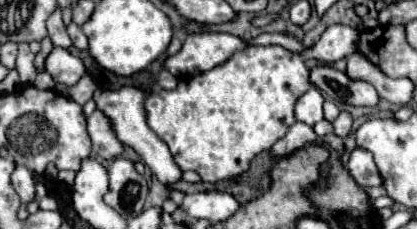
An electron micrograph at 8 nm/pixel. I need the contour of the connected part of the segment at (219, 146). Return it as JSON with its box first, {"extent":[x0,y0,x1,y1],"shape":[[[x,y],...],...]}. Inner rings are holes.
{"extent":[145,26,359,182],"shape":[[[329,26],[319,38],[319,42],[311,48],[305,48],[303,52],[289,52],[281,46],[247,46],[245,50],[235,52],[225,64],[215,66],[209,72],[179,78],[175,90],[151,92],[145,100],[147,124],[169,146],[181,170],[195,170],[203,182],[235,178],[249,168],[249,162],[259,152],[269,150],[295,124],[295,102],[309,88],[313,88],[305,60],[313,56],[347,58],[351,52],[355,52],[355,38],[359,38],[359,32],[351,26]]]}

